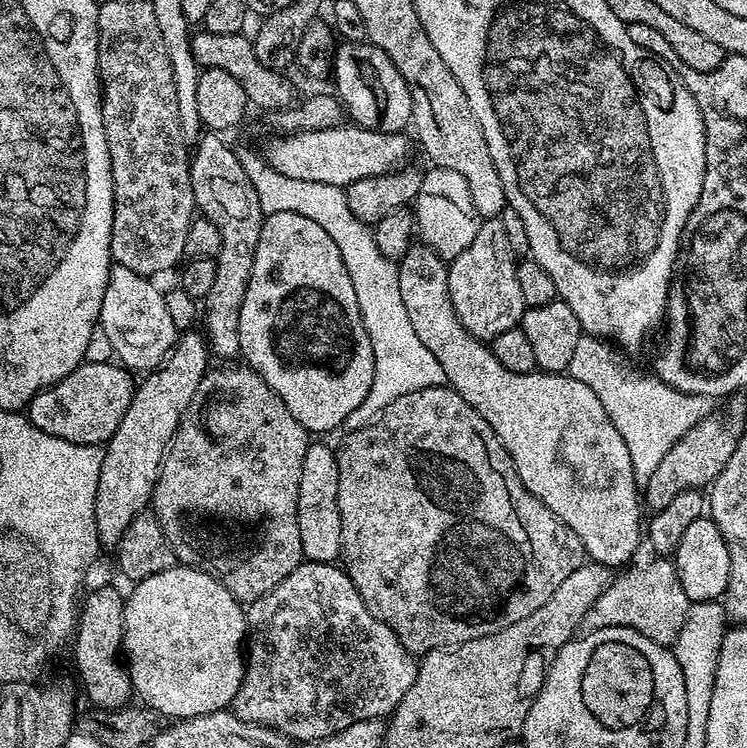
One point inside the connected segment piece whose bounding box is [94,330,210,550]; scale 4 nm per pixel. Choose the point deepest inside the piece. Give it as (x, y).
(134, 454)

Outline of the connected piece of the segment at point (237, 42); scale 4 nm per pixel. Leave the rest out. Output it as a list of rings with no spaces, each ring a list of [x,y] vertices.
[[[200,30],[193,33],[191,40],[191,52],[199,62],[201,69],[214,68],[225,70],[237,78],[239,85],[246,92],[249,103],[266,110],[266,112],[280,111],[290,108],[295,103],[296,97],[293,84],[284,76],[279,69],[272,69],[258,58],[253,48],[253,39],[245,33],[240,34],[210,34]]]

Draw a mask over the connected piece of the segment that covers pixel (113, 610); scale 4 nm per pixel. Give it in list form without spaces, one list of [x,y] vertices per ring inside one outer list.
[[[96,588],[88,597],[83,597],[78,608],[78,619],[74,629],[74,644],[76,640],[76,672],[80,675],[80,684],[88,695],[93,709],[122,708],[133,699],[134,689],[132,680],[128,676],[128,669],[122,659],[122,645],[124,642],[124,601],[125,593],[116,588]]]

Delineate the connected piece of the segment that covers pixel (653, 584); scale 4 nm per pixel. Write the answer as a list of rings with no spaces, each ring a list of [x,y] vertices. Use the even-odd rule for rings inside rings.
[[[671,559],[656,560],[645,568],[631,568],[624,570],[629,572],[621,571],[606,586],[594,606],[590,606],[590,610],[584,615],[583,627],[588,630],[633,628],[656,644],[671,646],[678,638],[682,624],[686,622],[690,603],[686,590],[682,590],[682,582],[678,582],[675,563]]]

